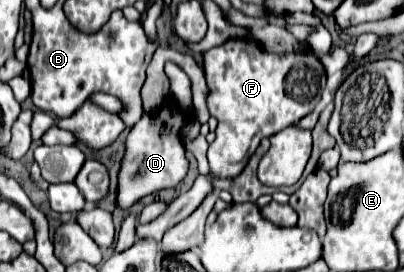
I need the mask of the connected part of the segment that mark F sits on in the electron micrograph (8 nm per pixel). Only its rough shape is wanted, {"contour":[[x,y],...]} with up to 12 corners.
{"contour":[[253,40],[203,52],[219,120],[211,170],[137,238],[159,242],[241,174],[263,138],[311,114],[323,66]]}

